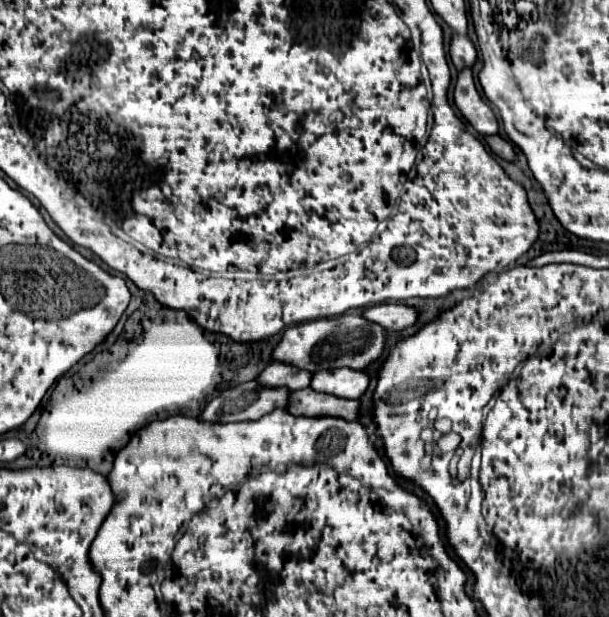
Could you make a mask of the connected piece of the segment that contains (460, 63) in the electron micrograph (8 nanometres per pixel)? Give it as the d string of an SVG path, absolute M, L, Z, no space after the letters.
M453 33L451 45L449 45L449 55L451 55L453 65L459 71L465 69L465 67L473 67L475 59L477 59L477 51L475 51L473 43L469 41L469 37L467 35L459 35L459 33Z

